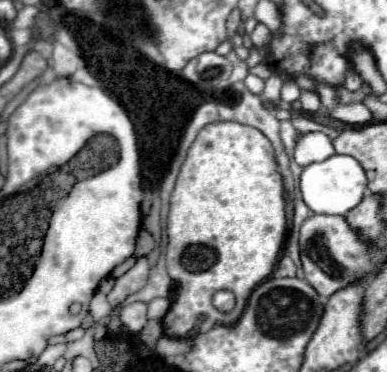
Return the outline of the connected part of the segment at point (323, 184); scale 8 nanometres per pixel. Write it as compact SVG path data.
M334 154L324 162L310 164L302 170L300 176L300 192L306 202L306 206L314 214L334 214L334 216L344 216L348 210L360 204L362 196L366 190L366 174L358 160L352 156L340 156Z

